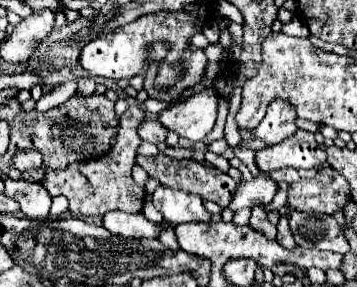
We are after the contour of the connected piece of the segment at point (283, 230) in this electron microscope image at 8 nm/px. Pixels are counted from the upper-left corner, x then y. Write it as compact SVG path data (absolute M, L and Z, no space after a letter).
M281 216L279 224L277 224L277 242L285 248L295 248L295 240L293 240L293 234L291 234L291 228L289 228L289 216Z

